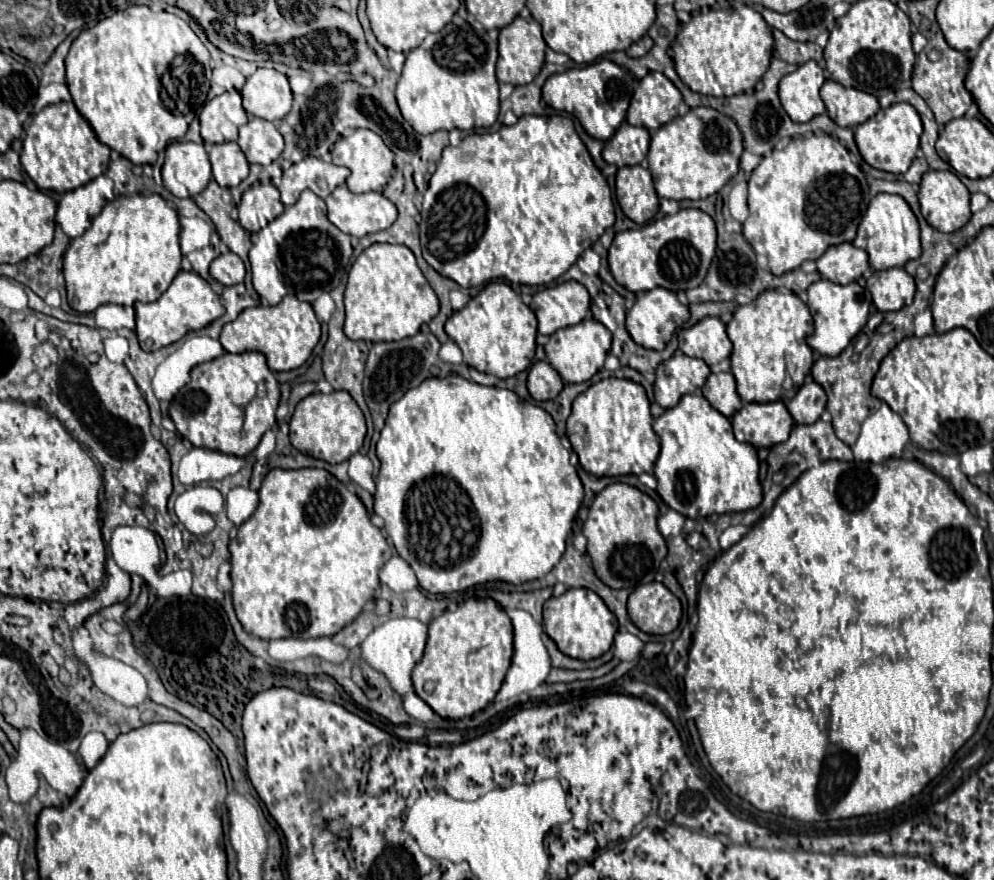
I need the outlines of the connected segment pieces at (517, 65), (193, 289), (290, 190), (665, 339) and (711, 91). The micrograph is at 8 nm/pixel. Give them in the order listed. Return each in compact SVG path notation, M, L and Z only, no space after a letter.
M517 17L511 25L503 27L499 31L497 59L497 79L501 83L511 85L527 85L535 79L535 75L541 71L545 61L545 49L547 43L541 37L541 25L535 19L523 19Z
M179 271L171 281L167 291L153 303L135 303L135 333L143 351L157 351L165 345L171 345L185 337L189 331L197 331L207 327L211 321L221 317L225 307L221 305L219 295L211 289L211 285L201 279L195 271Z
M330 153L322 157L307 155L303 161L283 171L283 181L279 185L281 203L293 205L305 189L311 189L315 195L325 199L335 187L343 185L347 177L349 169L333 165Z
M657 287L657 289L651 289L651 291L637 293L635 305L627 311L627 331L637 345L659 351L659 349L665 349L665 345L669 343L675 329L681 327L687 319L689 319L687 305L679 303L679 299L673 291Z
M737 3L735 7L693 13L691 21L681 25L673 43L675 71L695 93L715 97L733 97L743 93L763 77L773 55L773 35L761 13Z

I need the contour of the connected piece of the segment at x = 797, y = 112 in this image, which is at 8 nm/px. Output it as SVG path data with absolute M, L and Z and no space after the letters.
M815 61L799 65L797 71L785 75L779 81L779 101L793 121L805 123L815 115L825 113L825 105L819 97L823 83L825 73Z

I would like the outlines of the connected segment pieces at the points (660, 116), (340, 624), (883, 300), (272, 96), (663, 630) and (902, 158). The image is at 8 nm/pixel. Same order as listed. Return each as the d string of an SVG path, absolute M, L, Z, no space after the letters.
M651 71L639 81L639 87L631 97L627 121L635 127L655 131L677 117L681 101L679 89L663 73Z
M273 469L259 489L257 511L229 542L232 602L239 623L259 639L333 637L375 597L379 571L393 555L381 529L369 521L363 501L325 469Z
M901 267L875 271L867 279L867 289L879 311L899 311L913 303L915 279Z
M257 69L243 85L243 107L247 113L277 121L283 119L291 111L291 87L283 73L275 69Z
M663 583L637 587L627 601L629 619L647 635L667 635L681 619L679 599Z
M893 103L887 109L879 109L877 115L855 127L855 143L863 159L871 167L901 175L909 169L911 161L915 159L921 133L923 133L923 125L921 125L921 117L917 115L917 109L909 103Z

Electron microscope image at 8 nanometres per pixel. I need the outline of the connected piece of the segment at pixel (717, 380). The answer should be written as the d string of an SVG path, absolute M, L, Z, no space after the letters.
M711 373L705 381L705 399L721 415L731 417L741 409L741 399L735 391L733 373Z

